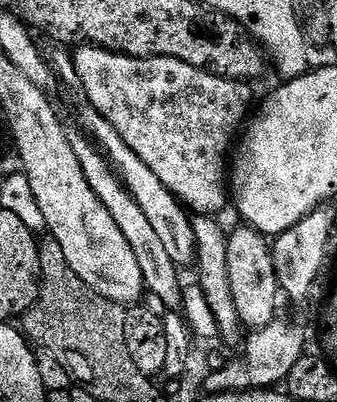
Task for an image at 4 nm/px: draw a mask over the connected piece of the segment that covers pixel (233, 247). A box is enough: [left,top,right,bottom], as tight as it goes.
[227,225,281,332]

